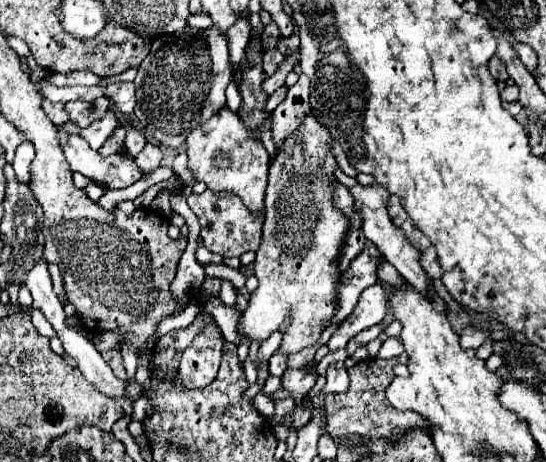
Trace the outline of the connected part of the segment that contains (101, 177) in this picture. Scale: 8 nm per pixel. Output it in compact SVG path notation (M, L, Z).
M59 134L59 140L69 168L73 172L81 172L101 188L127 188L141 178L139 166L123 154L101 156L97 150L91 150L81 136Z

